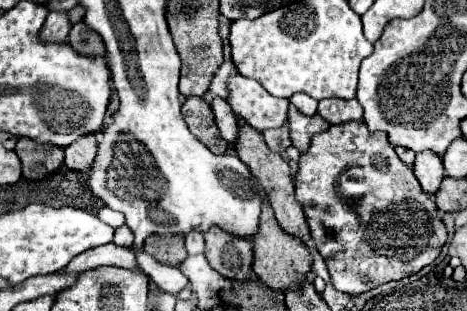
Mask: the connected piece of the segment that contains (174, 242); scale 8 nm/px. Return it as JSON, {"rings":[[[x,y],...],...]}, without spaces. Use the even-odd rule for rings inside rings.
{"rings":[[[154,233],[144,241],[144,251],[156,257],[160,263],[174,265],[174,267],[180,263],[180,259],[184,259],[184,255],[188,255],[184,249],[184,239],[180,235]]]}

